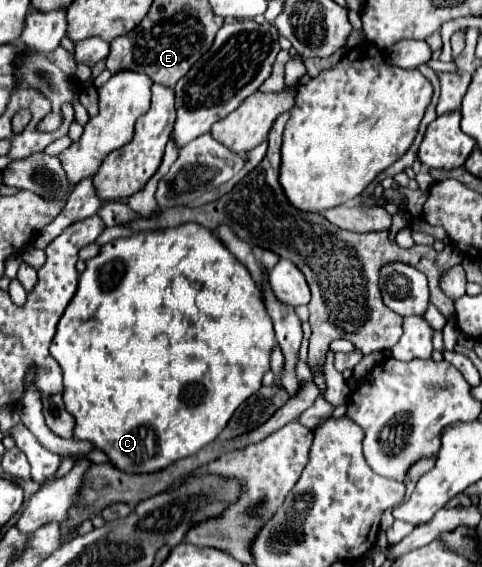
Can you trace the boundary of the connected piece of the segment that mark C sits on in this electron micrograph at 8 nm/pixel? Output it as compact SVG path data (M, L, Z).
M189 224L179 228L167 228L163 232L139 232L131 238L119 238L103 246L99 256L87 260L87 268L79 278L77 292L57 324L57 334L51 342L51 354L63 368L63 400L67 412L75 418L73 438L91 442L97 450L105 452L109 456L109 462L121 472L151 474L163 470L165 466L171 466L181 458L193 456L205 444L213 442L219 436L239 404L261 388L261 378L269 370L269 356L275 344L277 340L271 318L263 306L261 292L257 290L249 270L241 262L237 262L233 254L225 250L225 246L209 230Z

